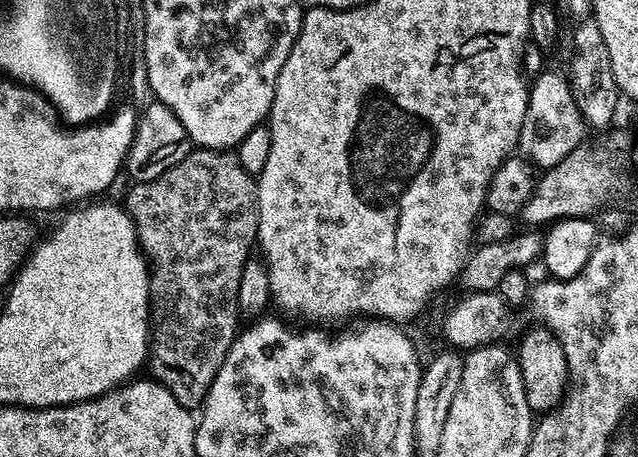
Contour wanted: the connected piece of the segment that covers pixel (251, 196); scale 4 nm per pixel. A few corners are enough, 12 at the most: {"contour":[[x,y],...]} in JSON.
{"contour":[[193,150],[123,207],[147,368],[200,409],[239,331],[257,182]]}

